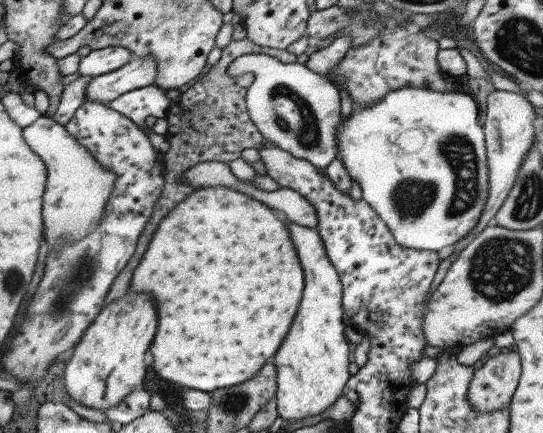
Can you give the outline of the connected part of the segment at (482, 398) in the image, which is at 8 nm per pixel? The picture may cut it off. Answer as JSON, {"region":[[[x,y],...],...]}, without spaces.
{"region":[[[517,351],[484,358],[481,367],[471,375],[467,403],[477,412],[491,412],[508,407],[519,375],[520,356]]]}

